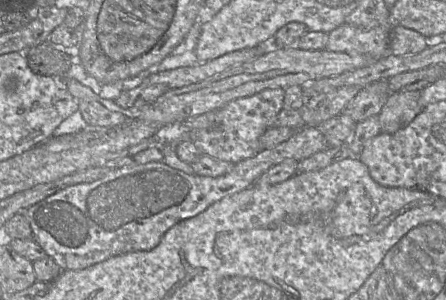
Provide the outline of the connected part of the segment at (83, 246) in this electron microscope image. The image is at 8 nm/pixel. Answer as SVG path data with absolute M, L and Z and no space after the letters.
M304 126L296 130L288 140L273 148L261 150L253 157L236 162L229 172L218 177L187 174L169 166L164 161L111 168L101 179L61 189L30 206L24 214L33 232L32 239L54 259L62 270L82 270L113 256L154 249L159 245L163 235L175 224L200 214L226 196L247 189L272 166L285 159L295 159L299 162L327 147L327 141L318 127Z

